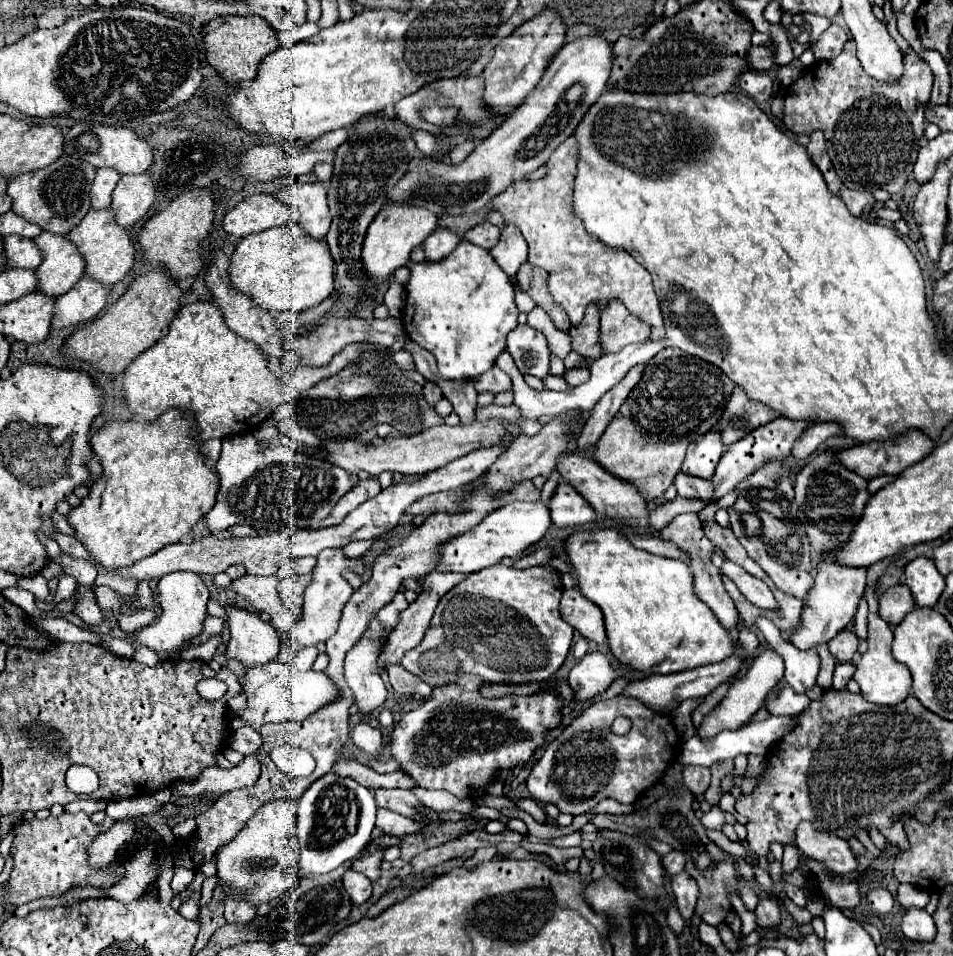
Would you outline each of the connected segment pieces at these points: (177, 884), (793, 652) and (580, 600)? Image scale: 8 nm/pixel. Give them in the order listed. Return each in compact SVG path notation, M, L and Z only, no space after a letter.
M175 868L175 876L171 880L171 888L173 888L173 894L179 894L183 892L195 878L195 872L193 870L185 870L185 868Z
M759 618L755 626L761 630L769 646L783 658L787 684L799 694L805 694L811 686L815 686L819 674L819 654L815 650L799 650L789 640L783 640L779 636L779 628L767 618Z
M563 590L561 598L561 616L567 620L575 630L579 630L587 640L603 644L607 638L605 624L603 624L603 614L601 610L583 598L579 590Z

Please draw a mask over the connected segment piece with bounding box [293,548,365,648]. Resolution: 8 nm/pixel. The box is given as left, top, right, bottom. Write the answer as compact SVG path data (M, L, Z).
M325 548L317 556L317 566L313 568L313 582L305 590L303 616L301 616L301 620L293 632L293 640L299 644L299 648L307 648L307 646L315 646L317 642L325 642L327 638L331 638L337 632L341 610L353 594L353 588L347 582L345 572L353 572L357 576L363 576L365 574L363 556L347 558L343 554L343 548Z

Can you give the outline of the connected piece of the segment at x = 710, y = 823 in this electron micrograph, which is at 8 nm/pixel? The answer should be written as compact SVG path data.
M715 804L715 806L711 806L709 812L703 814L701 822L709 830L721 830L725 826L725 810L721 810L719 804Z

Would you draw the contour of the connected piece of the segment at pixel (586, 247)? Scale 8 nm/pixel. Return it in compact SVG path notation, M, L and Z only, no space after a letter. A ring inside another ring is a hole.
M567 138L547 160L547 174L541 180L515 182L495 196L491 204L497 212L501 212L505 224L515 224L521 230L529 244L529 264L549 272L549 294L565 308L573 326L581 324L589 304L605 308L611 300L621 300L633 316L651 326L649 340L661 340L665 336L665 324L649 272L625 250L607 248L589 236L583 222L571 214L571 170L575 170L575 156L575 140Z

